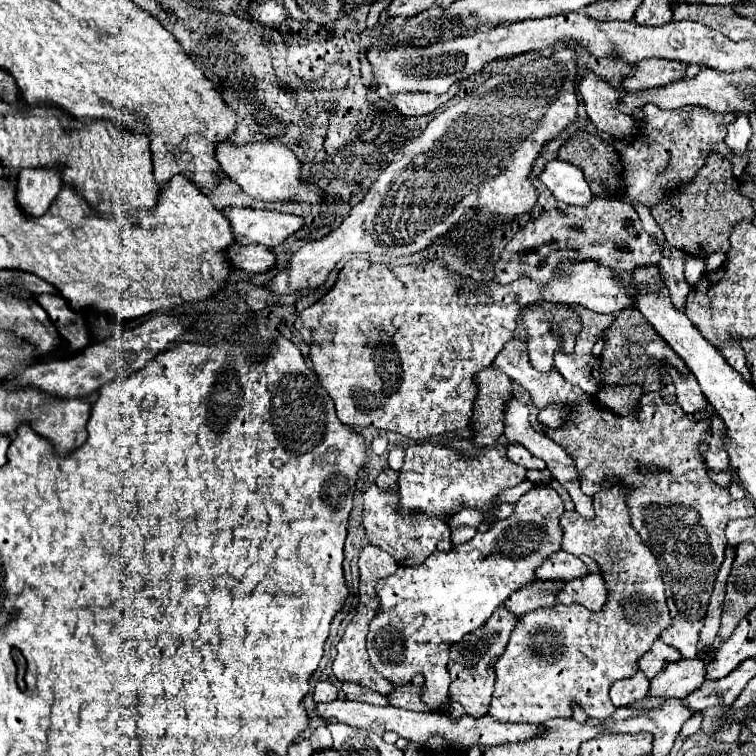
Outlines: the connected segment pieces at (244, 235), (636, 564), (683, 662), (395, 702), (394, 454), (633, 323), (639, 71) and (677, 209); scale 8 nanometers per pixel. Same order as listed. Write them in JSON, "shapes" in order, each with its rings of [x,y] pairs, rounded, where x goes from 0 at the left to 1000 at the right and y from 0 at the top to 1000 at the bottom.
{"shapes":[[[[302,274],[296,276],[296,284],[304,290],[315,321],[320,324],[344,321],[352,324],[354,329],[373,324],[384,311],[402,300],[399,287],[378,284],[370,279]]],[[[807,644],[804,649],[791,649],[788,655],[783,655],[786,687],[770,684],[765,681],[765,676],[746,676],[741,681],[743,726],[754,729],[757,734],[778,734],[791,745],[794,761],[804,771],[804,803],[799,803],[799,808],[794,811],[786,811],[762,798],[735,798],[735,803],[709,806],[690,813],[675,840],[667,866],[653,882],[656,906],[646,940],[653,951],[688,956],[720,956],[733,948],[751,951],[757,948],[757,933],[770,935],[780,948],[788,951],[807,948],[812,943],[812,933],[804,922],[807,909],[820,898],[841,893],[847,866],[852,866],[873,843],[873,837],[889,827],[870,742],[852,721],[847,708],[841,708],[831,671],[825,665],[825,655],[831,655],[831,649],[820,649],[820,644]]],[[[899,872],[884,877],[862,901],[857,919],[878,922],[878,925],[905,925],[915,914],[921,914],[931,903],[931,874],[921,872]]],[[[537,903],[532,909],[524,909],[516,919],[513,919],[513,930],[519,935],[532,935],[532,938],[548,938],[548,940],[563,940],[566,935],[561,933],[561,927],[556,925],[558,919],[558,911],[545,906],[545,903]]],[[[521,593],[515,598],[515,618],[522,623],[529,623],[534,611],[536,595],[532,593]]],[[[823,409],[820,414],[815,414],[815,425],[810,435],[802,438],[794,475],[799,480],[799,512],[847,509],[849,520],[860,520],[876,515],[876,496],[884,493],[884,485],[892,485],[899,493],[910,493],[905,478],[865,438],[865,433],[854,427],[852,417],[847,417],[844,409]]],[[[854,78],[847,81],[839,91],[841,99],[825,107],[828,120],[852,120],[862,115],[878,115],[892,107],[905,104],[910,83],[897,83],[897,81],[884,81],[884,78]]],[[[942,202],[934,221],[923,226],[918,242],[894,250],[881,269],[862,276],[862,287],[870,292],[889,327],[902,329],[913,337],[937,340],[939,335],[950,332],[963,335],[963,313],[968,308],[968,300],[984,290],[995,292],[997,276],[995,263],[979,258],[979,242],[968,231],[966,213],[950,202]]]]}

